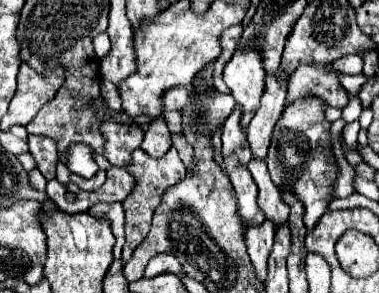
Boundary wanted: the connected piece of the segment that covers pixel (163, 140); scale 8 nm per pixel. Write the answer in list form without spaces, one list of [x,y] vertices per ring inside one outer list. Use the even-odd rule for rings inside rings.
[[[161,116],[149,124],[141,148],[153,158],[161,158],[171,148],[171,132],[167,128],[167,122]]]

